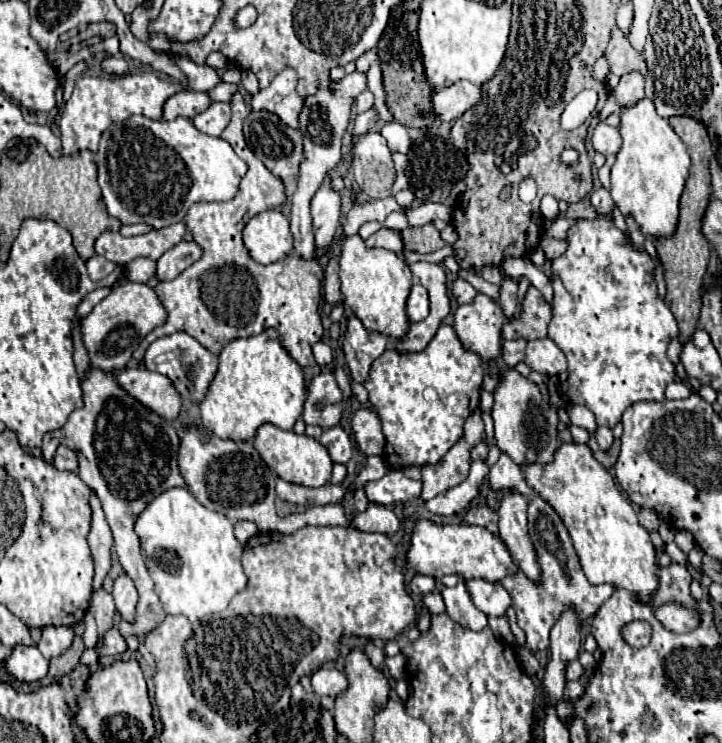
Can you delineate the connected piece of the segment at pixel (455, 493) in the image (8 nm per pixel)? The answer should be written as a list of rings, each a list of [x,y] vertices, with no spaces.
[[[474,460],[468,478],[462,484],[426,500],[424,502],[426,510],[432,514],[440,514],[440,516],[454,516],[458,512],[464,512],[474,502],[474,498],[480,494],[486,474],[488,474],[486,462]]]

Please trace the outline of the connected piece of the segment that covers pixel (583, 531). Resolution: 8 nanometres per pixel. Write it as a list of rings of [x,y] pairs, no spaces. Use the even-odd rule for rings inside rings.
[[[564,442],[546,466],[520,466],[528,486],[534,488],[562,518],[570,532],[582,570],[592,584],[610,582],[632,590],[642,602],[650,602],[658,588],[656,550],[650,534],[638,524],[632,504],[622,496],[610,472],[592,456],[588,444]]]

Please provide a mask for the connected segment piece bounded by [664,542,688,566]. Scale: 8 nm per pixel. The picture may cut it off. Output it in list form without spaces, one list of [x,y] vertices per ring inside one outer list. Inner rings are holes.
[[[672,542],[672,544],[666,544],[664,550],[672,556],[672,560],[674,560],[676,564],[684,564],[684,566],[688,566],[688,554],[684,554],[674,542]]]

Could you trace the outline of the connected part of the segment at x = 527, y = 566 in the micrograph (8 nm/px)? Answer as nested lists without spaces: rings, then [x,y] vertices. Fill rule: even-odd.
[[[516,490],[504,492],[500,500],[500,508],[498,508],[498,526],[500,526],[500,536],[504,544],[508,546],[512,556],[518,560],[524,574],[532,580],[538,580],[540,566],[536,562],[536,554],[528,538],[526,506],[528,506],[528,496]]]

